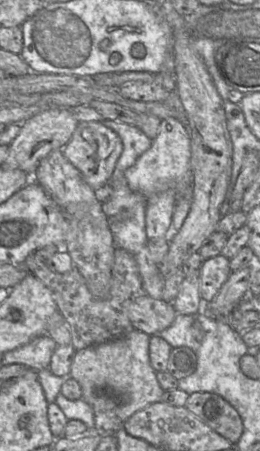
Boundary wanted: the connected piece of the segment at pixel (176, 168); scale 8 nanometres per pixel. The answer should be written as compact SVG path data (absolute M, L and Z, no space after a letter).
M173 117L161 119L158 134L152 140L150 148L140 155L131 167L125 170L124 176L132 191L141 193L146 197L150 197L169 188L174 188L176 190L177 197L179 193L184 194L184 192L190 192L192 187L192 172L189 127Z

